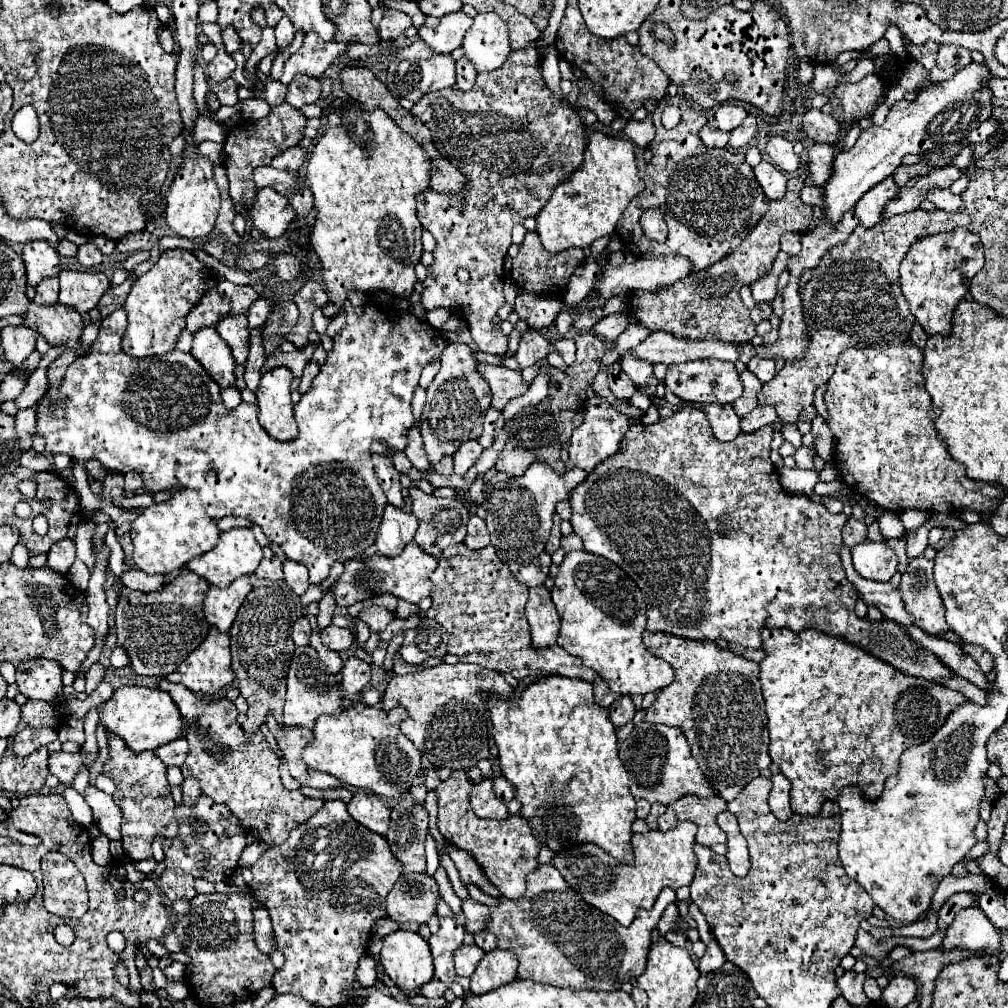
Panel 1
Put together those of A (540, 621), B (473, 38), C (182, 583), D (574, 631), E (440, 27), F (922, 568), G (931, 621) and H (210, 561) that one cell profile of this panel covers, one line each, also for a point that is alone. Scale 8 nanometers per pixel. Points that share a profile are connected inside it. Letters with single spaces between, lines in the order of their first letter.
A
B
C
D
E
F G
H

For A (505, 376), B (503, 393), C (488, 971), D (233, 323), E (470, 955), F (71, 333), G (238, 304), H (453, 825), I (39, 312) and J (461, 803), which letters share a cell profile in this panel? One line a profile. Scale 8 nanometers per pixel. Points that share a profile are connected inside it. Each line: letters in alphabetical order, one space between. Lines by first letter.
A B
C
D
E
F I
G
H J

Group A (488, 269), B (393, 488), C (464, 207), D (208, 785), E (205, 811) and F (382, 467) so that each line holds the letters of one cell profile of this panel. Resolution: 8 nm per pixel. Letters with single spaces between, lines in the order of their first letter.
A C
B F
D
E

